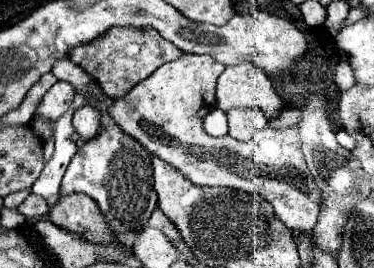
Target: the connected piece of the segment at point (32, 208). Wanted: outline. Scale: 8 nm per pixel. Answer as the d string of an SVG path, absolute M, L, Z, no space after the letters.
M29 194L17 210L29 220L29 218L33 218L33 216L47 214L47 212L49 212L49 204L47 204L45 198L37 198L37 194Z

